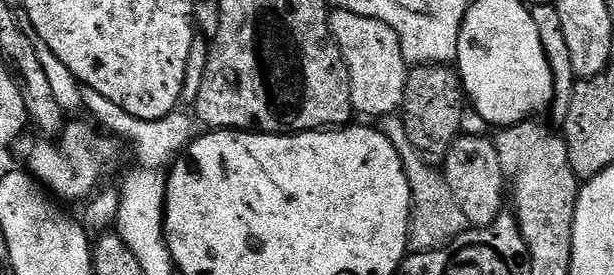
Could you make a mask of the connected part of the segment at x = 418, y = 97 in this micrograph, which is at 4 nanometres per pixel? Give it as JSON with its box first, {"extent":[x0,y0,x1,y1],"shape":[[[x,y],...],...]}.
{"extent":[403,65,466,163],"shape":[[[452,65],[415,66],[409,70],[403,107],[405,131],[413,147],[425,157],[426,162],[444,163],[461,134],[460,120],[466,109],[465,87],[461,84],[460,74]]]}

